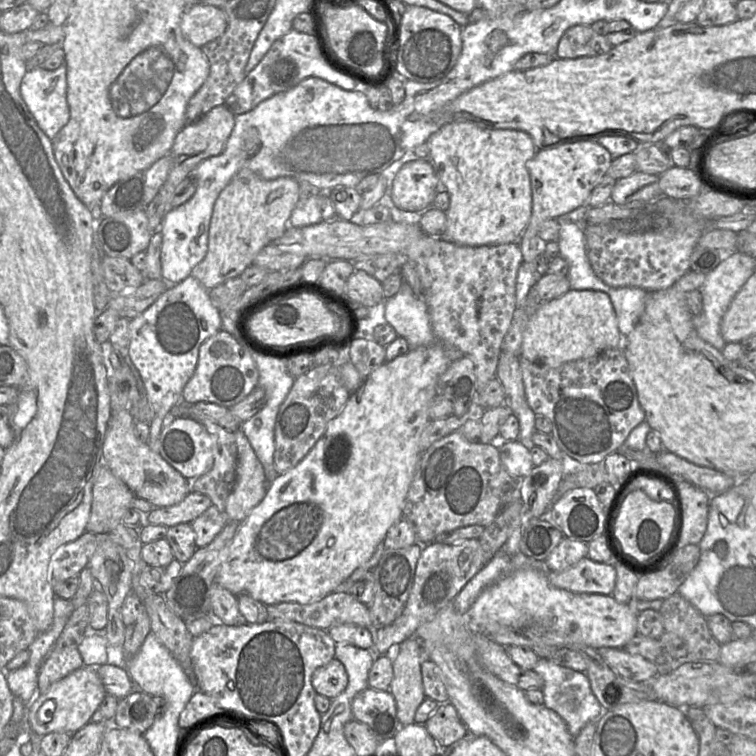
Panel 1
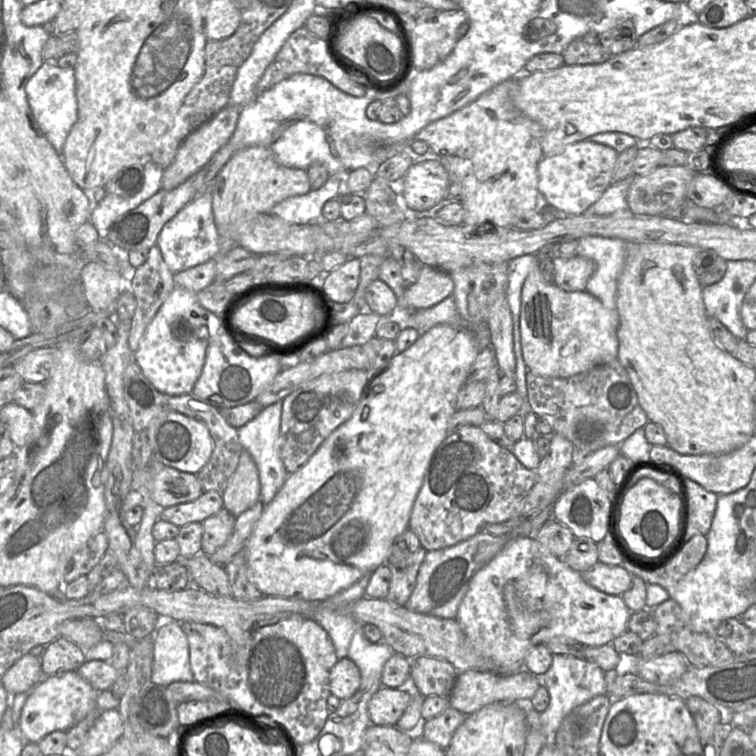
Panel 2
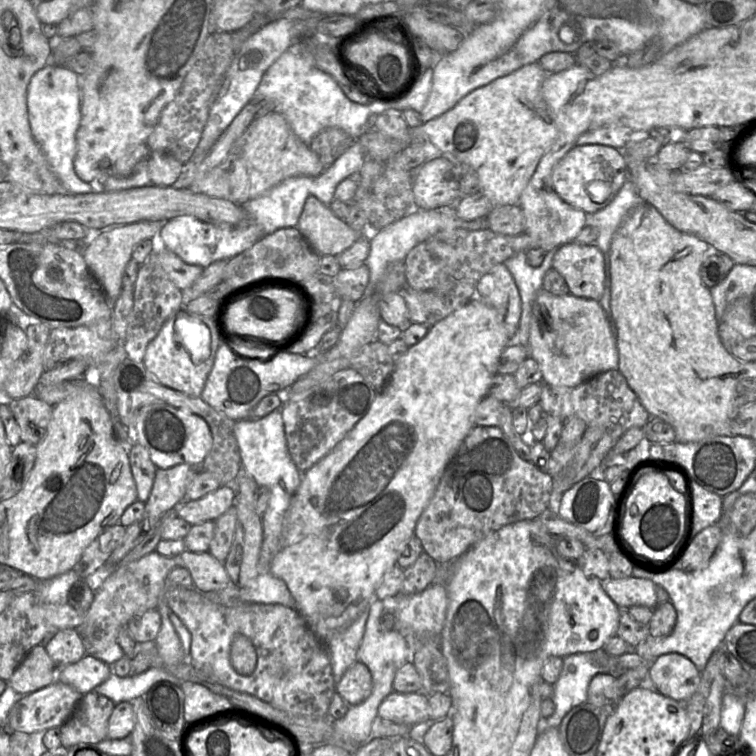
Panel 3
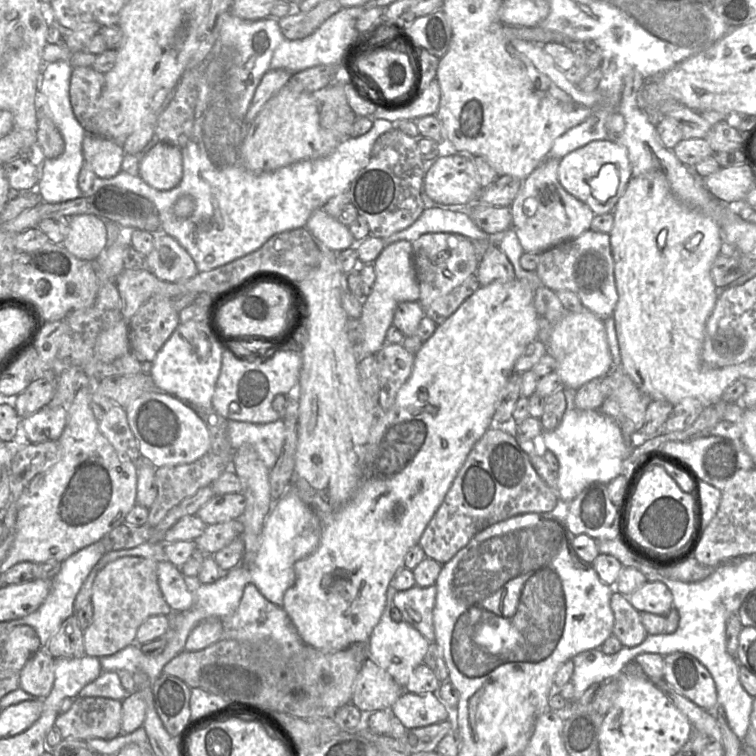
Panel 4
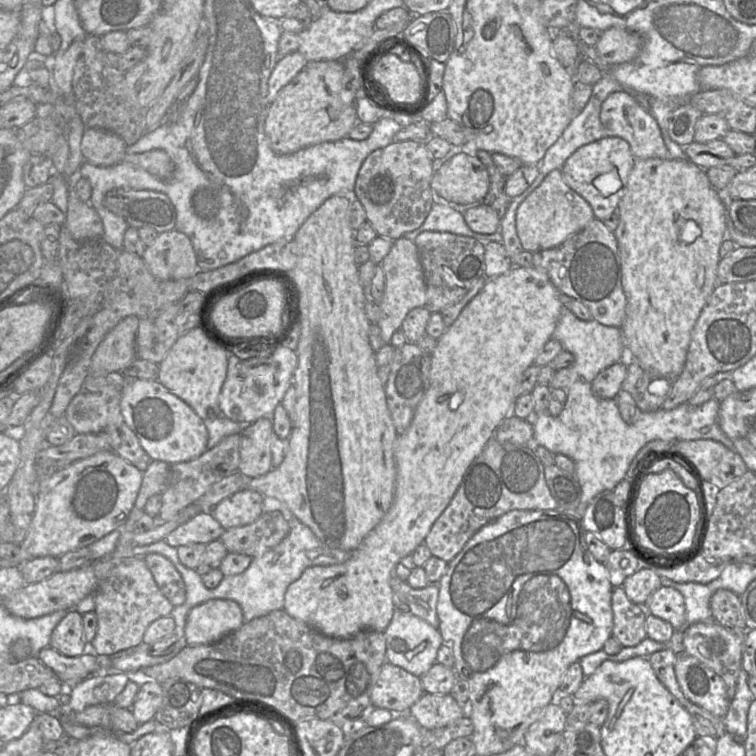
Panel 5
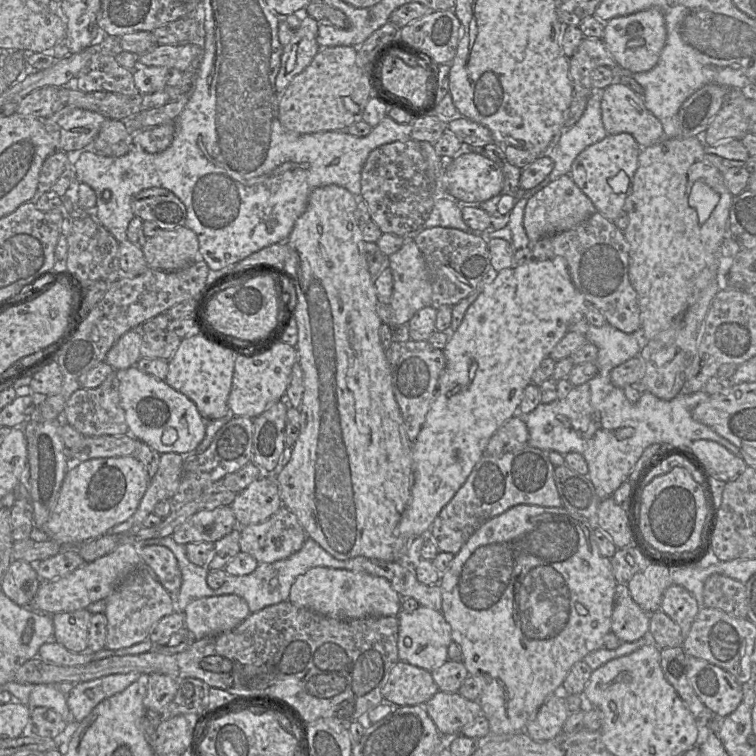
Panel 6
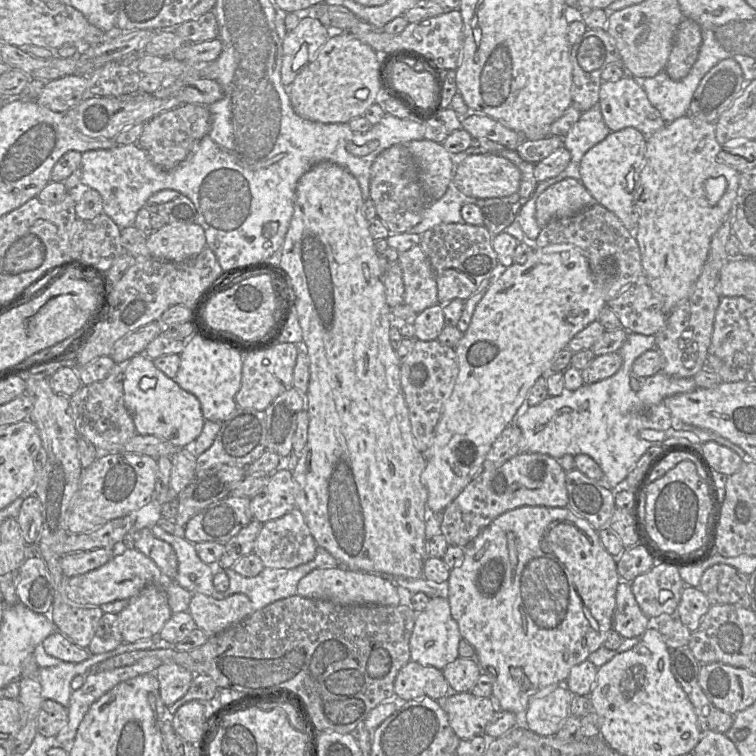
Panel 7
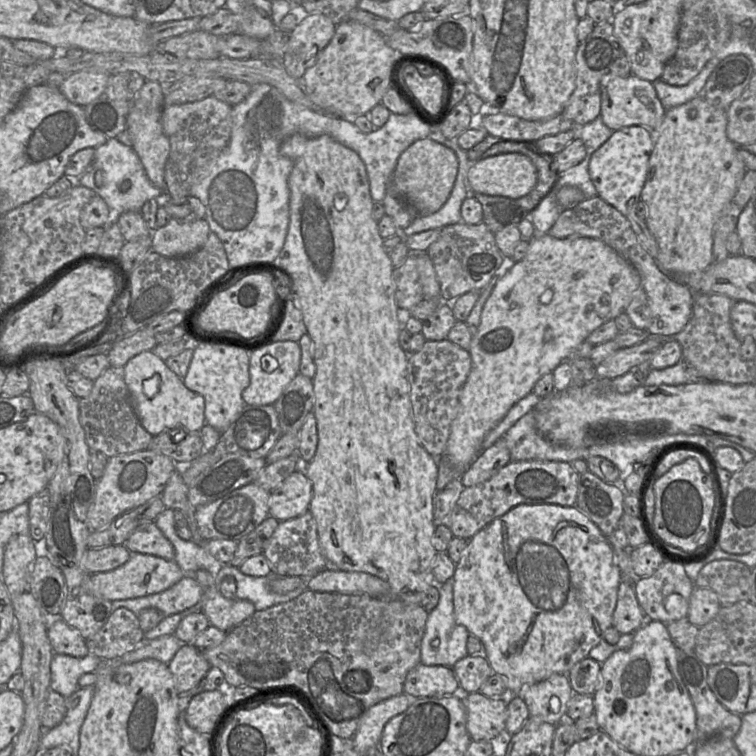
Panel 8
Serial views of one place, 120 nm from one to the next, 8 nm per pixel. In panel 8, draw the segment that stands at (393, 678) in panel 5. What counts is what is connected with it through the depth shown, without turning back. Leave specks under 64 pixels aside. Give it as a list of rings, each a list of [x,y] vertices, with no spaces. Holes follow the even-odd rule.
[[[418,664],[404,682],[404,693],[417,698],[460,695],[459,681],[452,667]]]

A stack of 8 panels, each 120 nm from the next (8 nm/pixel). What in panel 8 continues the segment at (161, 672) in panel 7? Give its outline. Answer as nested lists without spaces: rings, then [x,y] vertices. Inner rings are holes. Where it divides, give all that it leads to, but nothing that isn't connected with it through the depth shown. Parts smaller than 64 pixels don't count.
[[[191,643],[182,644],[168,666],[179,695],[194,688],[212,667],[202,651]]]

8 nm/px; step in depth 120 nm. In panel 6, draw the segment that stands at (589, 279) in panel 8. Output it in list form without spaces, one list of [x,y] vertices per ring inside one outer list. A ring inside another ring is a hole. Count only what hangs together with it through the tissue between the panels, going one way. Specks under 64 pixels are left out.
[[[557,256],[550,260],[532,260],[518,266],[511,266],[503,269],[498,273],[495,280],[489,284],[478,298],[469,306],[460,326],[451,333],[451,337],[445,348],[443,349],[446,357],[446,367],[440,377],[440,388],[438,395],[432,403],[425,423],[418,434],[418,437],[412,444],[413,458],[413,485],[412,498],[405,509],[401,520],[397,526],[398,536],[412,540],[424,533],[430,533],[430,528],[439,515],[441,510],[450,502],[457,491],[465,483],[468,476],[472,472],[474,466],[485,453],[485,449],[493,434],[514,415],[518,415],[519,405],[522,401],[525,388],[531,383],[531,378],[540,363],[546,357],[557,343],[571,330],[571,326],[576,322],[584,319],[584,308],[586,300],[583,295],[576,289],[572,282],[568,268],[567,260],[562,256]]]

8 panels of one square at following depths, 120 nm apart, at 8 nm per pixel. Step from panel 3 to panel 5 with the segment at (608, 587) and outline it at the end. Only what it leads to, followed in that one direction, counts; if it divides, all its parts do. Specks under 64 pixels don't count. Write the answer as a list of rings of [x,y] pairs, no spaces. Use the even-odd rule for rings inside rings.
[[[662,586],[646,601],[644,608],[648,614],[654,615],[670,623],[675,631],[685,630],[686,608],[683,595],[669,586]]]

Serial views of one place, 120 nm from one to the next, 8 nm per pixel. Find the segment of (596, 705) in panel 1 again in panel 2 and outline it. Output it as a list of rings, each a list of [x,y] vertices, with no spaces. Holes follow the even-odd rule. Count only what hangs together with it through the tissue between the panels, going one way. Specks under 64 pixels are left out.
[[[553,655],[549,670],[540,677],[542,685],[547,688],[550,696],[548,708],[539,716],[539,724],[542,733],[547,737],[547,744],[549,741],[555,744],[555,734],[558,728],[574,708],[599,695],[606,694],[604,674],[605,672],[593,662],[570,655]]]

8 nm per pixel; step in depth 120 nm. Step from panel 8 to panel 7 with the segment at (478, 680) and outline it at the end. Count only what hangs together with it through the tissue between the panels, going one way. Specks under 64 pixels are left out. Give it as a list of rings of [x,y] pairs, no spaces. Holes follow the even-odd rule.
[[[458,657],[442,669],[451,693],[469,692],[482,673],[475,658]]]

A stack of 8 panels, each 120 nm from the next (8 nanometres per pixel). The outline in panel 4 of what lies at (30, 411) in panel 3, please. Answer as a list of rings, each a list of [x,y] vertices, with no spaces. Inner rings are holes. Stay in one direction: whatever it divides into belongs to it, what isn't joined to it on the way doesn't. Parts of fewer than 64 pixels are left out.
[[[45,406],[21,419],[22,440],[27,443],[57,441],[67,423],[67,406]]]

